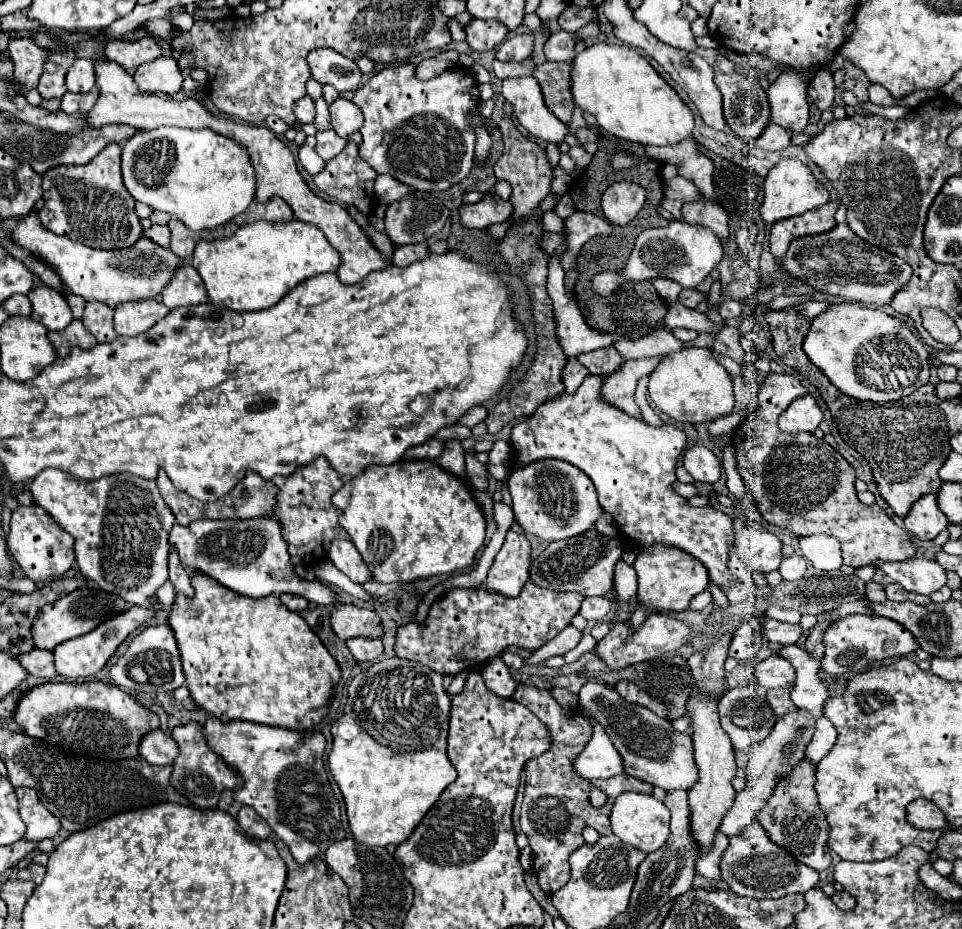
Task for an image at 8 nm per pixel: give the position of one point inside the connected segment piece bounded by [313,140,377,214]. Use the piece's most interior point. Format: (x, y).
(347, 178)

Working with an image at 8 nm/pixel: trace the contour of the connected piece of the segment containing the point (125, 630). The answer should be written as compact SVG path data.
M131 608L121 616L115 616L111 620L107 620L105 624L101 624L99 628L95 628L93 632L89 632L89 636L79 636L77 640L67 640L65 644L59 644L53 650L55 656L55 670L59 676L65 676L69 680L77 680L77 678L87 678L97 674L105 662L111 658L111 654L117 650L117 646L137 628L141 626L145 620L149 620L155 612L153 610L145 610L145 608Z

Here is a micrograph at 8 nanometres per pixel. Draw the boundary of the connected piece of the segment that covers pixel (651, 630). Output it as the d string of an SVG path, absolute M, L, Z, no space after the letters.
M653 614L637 630L633 630L629 626L629 622L615 624L615 628L603 640L597 642L593 652L611 670L621 670L621 668L627 668L627 666L637 664L637 662L649 662L649 660L661 658L663 654L677 652L679 648L687 646L691 640L693 640L693 628L689 624L685 624L685 622L677 620L677 618L671 618L667 614Z

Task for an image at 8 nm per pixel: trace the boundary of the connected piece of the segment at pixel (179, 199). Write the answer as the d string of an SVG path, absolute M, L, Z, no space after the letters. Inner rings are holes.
M161 126L149 132L139 132L125 142L121 160L123 160L123 182L129 194L139 202L149 204L153 210L177 216L191 230L205 230L225 224L233 216L245 212L249 204L255 200L257 174L251 164L249 152L233 138L223 136L211 128L189 130L189 128Z

